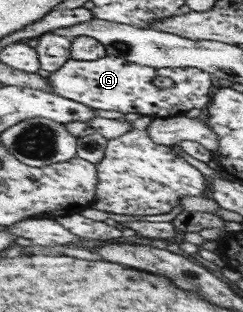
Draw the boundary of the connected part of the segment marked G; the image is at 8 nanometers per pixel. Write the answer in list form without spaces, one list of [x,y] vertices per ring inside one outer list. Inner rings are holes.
[[[106,56],[98,60],[83,61],[82,59],[67,60],[58,70],[50,72],[47,77],[51,90],[54,94],[81,102],[90,108],[98,110],[116,110],[124,114],[136,113],[141,116],[151,116],[154,118],[176,117],[178,114],[185,114],[192,108],[204,110],[208,106],[212,94],[211,74],[199,68],[152,68],[141,64],[128,62],[126,59]],[[165,76],[173,80],[172,88],[158,88],[152,84],[152,78]]]

